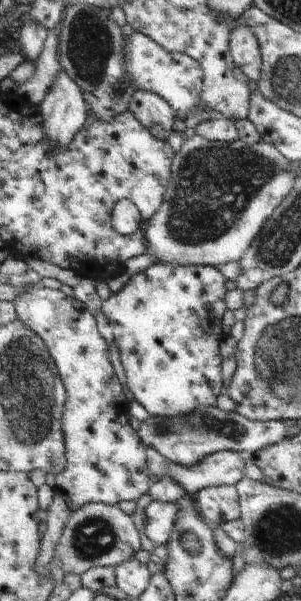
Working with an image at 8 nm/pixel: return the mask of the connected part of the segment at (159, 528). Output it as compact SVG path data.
M151 502L147 508L147 538L155 542L155 546L167 546L171 536L179 524L181 502L165 504L165 502Z

